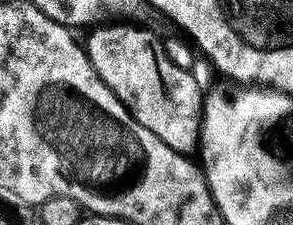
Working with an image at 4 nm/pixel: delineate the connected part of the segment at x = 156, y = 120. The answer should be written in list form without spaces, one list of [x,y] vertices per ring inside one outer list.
[[[119,25],[96,26],[87,43],[85,39],[85,50],[95,72],[149,133],[161,137],[175,151],[191,153],[194,147],[196,150],[201,143],[205,95],[199,92],[194,74],[169,61],[160,36],[143,27],[115,26]]]

